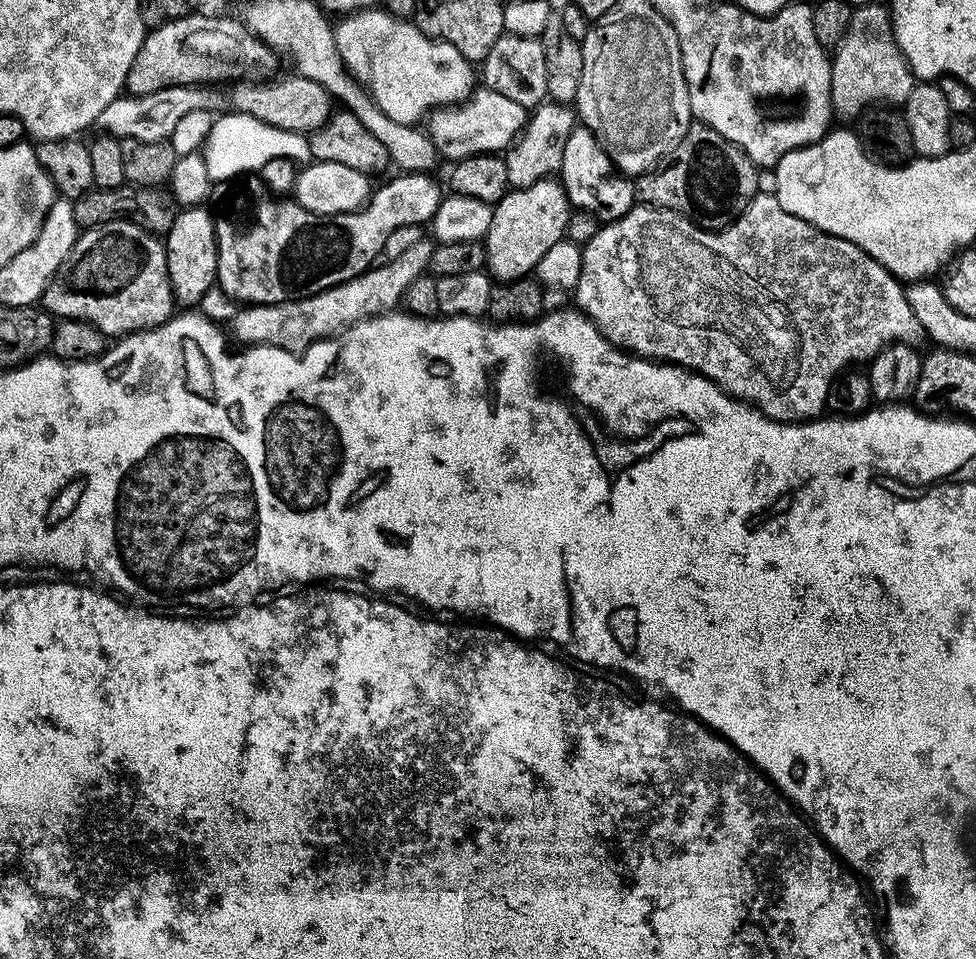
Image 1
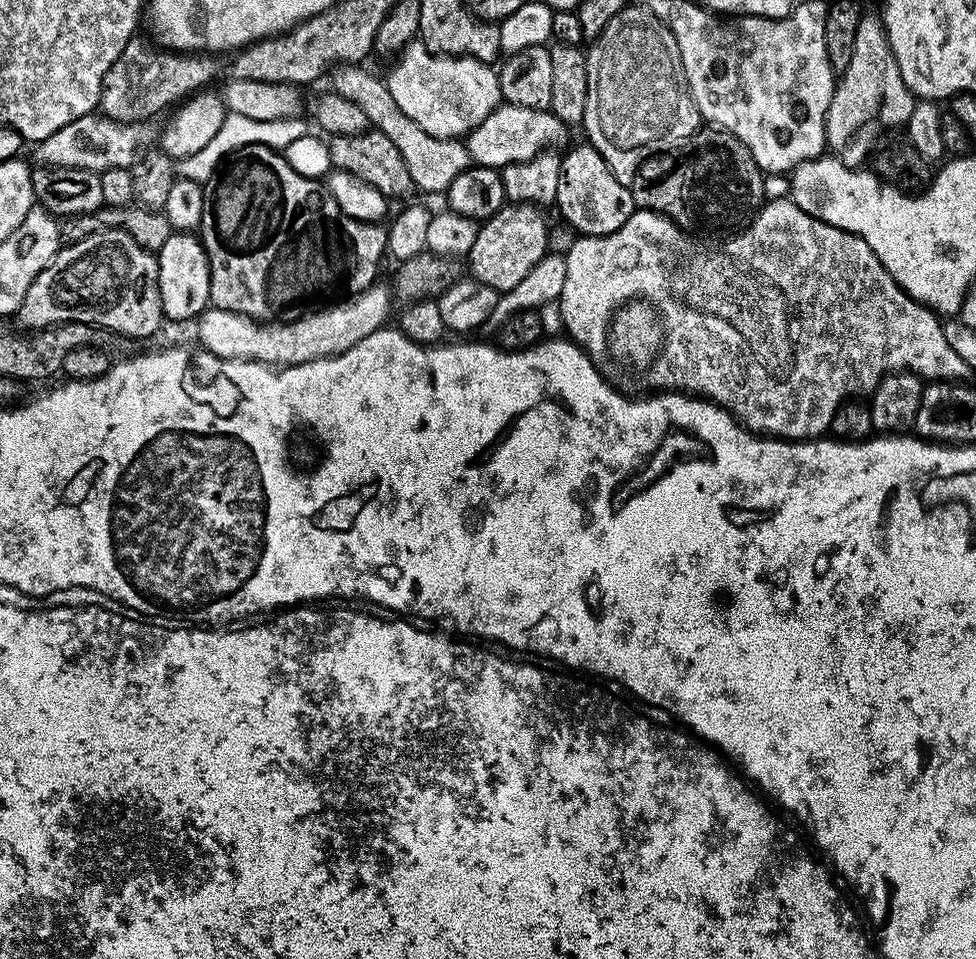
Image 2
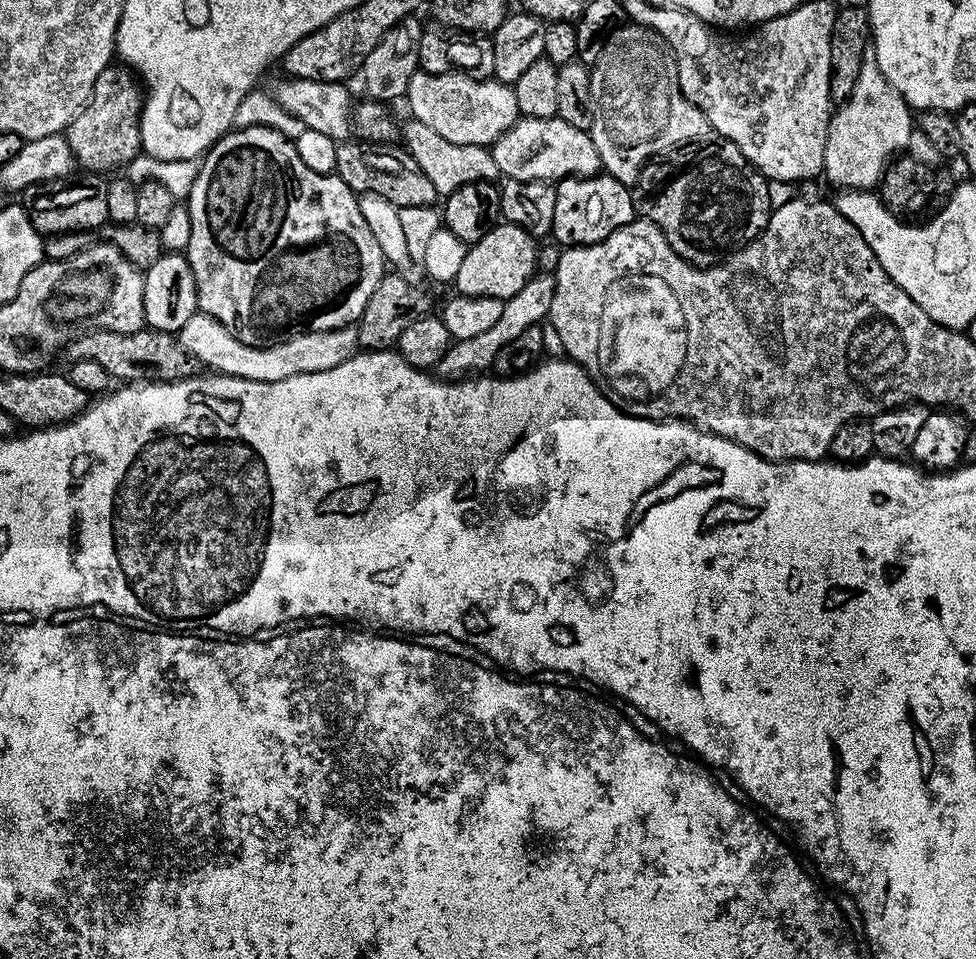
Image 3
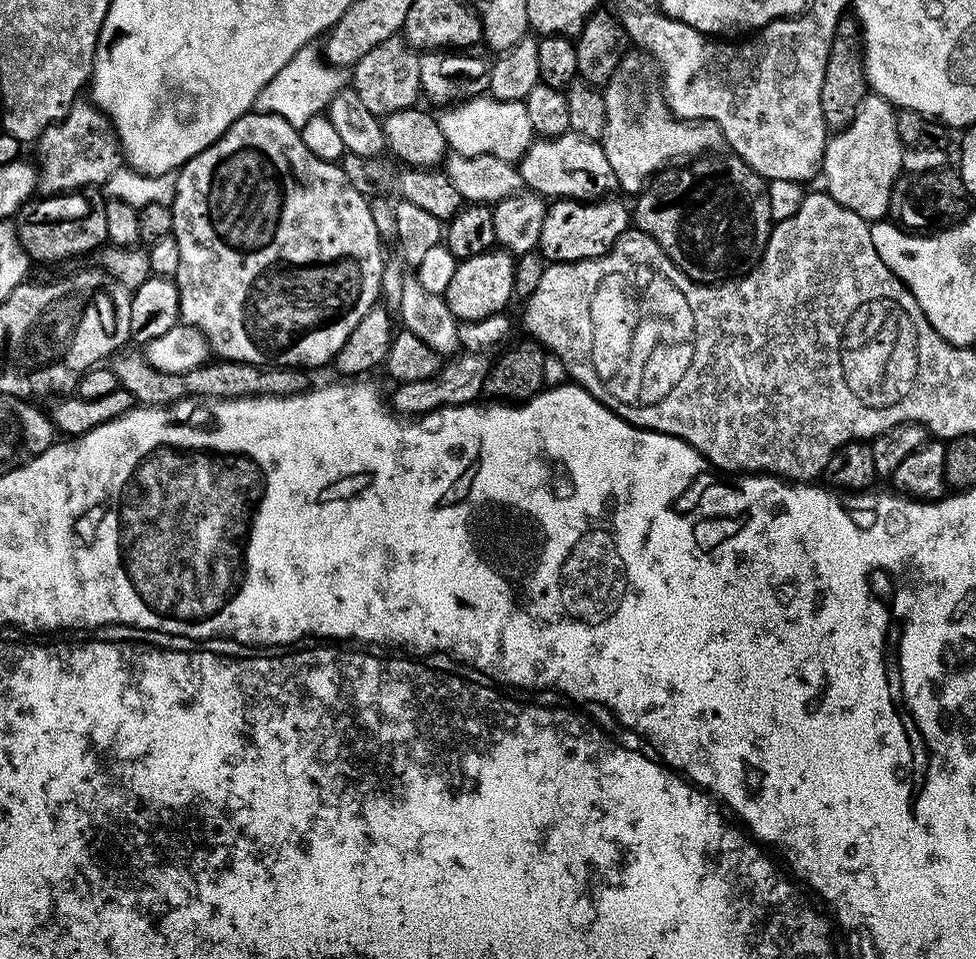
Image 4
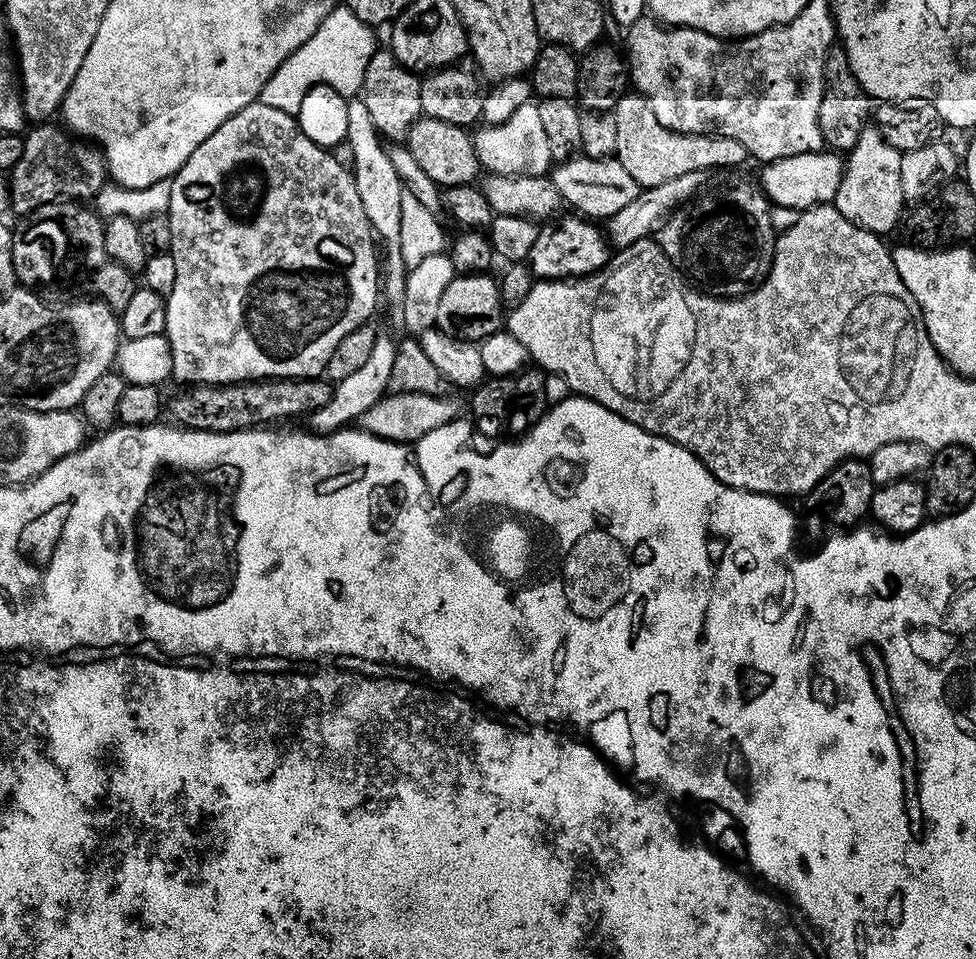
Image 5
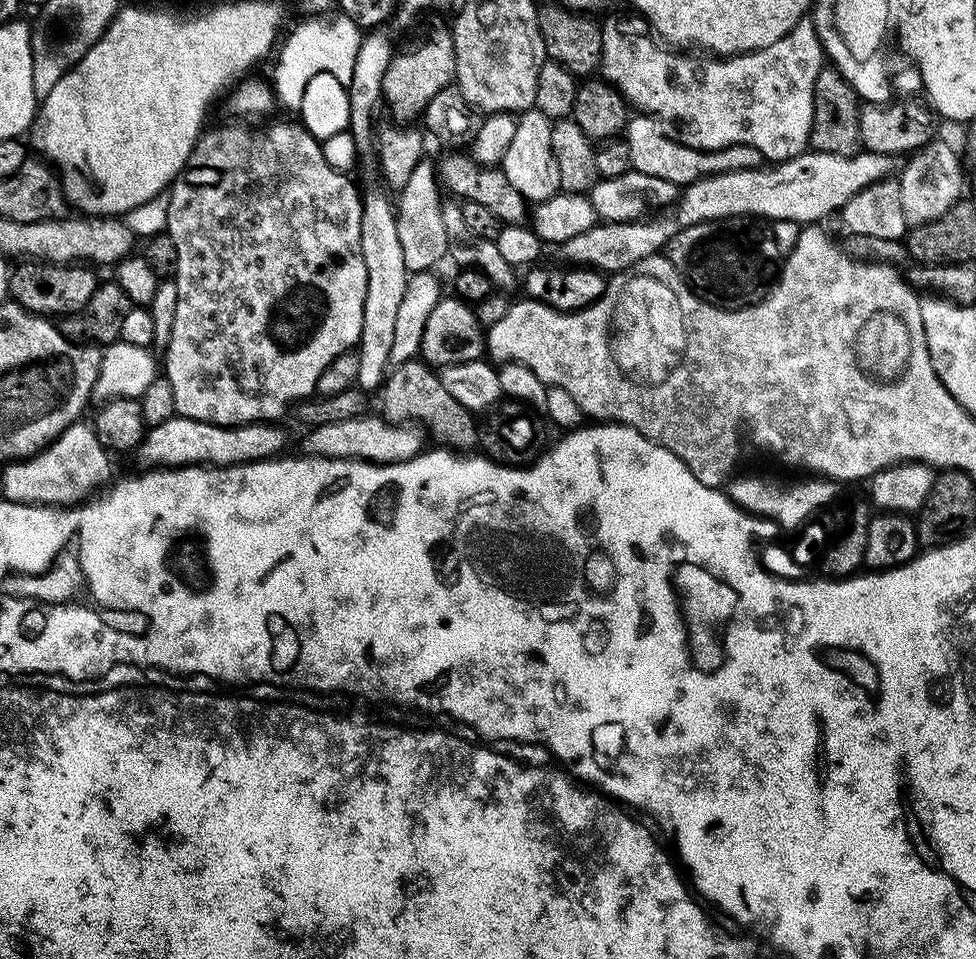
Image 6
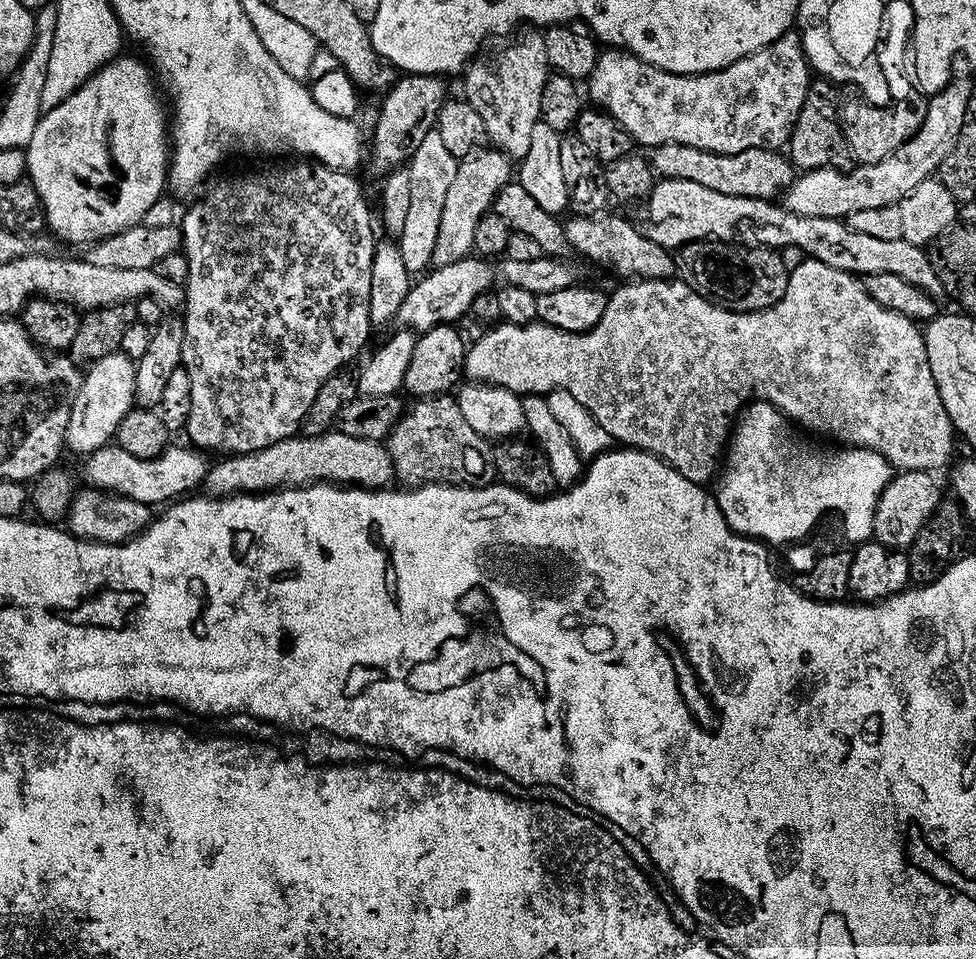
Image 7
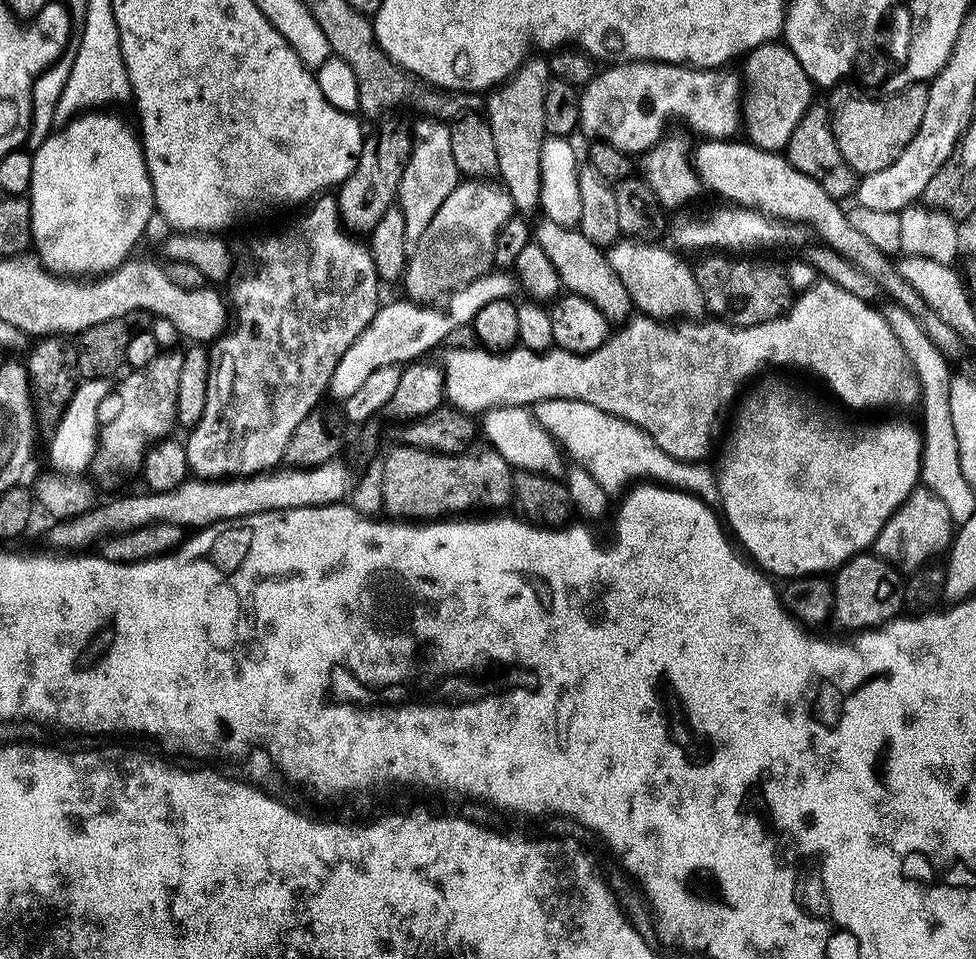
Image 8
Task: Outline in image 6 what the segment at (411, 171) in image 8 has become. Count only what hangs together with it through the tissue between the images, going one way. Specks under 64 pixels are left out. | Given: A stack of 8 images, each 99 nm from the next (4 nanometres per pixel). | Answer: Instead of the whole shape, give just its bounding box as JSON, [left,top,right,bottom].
[396,158,448,273]

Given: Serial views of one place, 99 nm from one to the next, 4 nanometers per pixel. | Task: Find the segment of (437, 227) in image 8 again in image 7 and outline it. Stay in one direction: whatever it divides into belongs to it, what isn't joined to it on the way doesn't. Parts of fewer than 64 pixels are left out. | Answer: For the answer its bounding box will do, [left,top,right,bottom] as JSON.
[431,146,514,268]

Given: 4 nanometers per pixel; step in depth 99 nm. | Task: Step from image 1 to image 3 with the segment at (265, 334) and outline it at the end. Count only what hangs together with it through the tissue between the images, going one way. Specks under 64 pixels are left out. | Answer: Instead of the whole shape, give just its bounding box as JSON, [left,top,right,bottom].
[178,310,357,382]

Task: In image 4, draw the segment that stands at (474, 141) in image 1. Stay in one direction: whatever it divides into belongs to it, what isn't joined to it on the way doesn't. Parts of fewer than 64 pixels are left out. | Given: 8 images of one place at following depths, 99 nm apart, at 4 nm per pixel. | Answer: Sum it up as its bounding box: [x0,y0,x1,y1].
[518,134,617,200]

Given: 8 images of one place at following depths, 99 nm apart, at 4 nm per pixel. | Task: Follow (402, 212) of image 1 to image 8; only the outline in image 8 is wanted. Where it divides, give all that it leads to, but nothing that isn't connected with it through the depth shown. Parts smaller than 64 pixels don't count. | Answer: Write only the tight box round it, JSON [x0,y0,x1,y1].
[183,194,382,480]

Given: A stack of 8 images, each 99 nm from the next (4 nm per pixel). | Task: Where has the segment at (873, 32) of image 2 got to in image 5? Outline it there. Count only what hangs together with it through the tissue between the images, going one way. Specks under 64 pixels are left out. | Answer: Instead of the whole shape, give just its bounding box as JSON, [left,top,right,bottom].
[834,127,906,234]

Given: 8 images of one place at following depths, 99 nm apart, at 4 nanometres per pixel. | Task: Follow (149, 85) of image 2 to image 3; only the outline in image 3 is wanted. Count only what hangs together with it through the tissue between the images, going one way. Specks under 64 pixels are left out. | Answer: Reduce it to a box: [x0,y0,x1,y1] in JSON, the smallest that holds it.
[66,67,145,174]

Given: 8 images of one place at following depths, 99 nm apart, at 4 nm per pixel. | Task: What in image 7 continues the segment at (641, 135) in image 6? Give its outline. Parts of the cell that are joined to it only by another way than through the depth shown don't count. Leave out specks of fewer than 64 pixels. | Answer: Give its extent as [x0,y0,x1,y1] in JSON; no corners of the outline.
[650,144,794,200]

